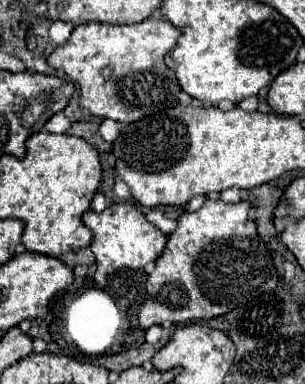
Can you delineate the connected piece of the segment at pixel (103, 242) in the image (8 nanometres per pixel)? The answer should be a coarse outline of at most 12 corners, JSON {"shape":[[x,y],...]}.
{"shape":[[129,203],[85,211],[95,283],[141,269],[167,235]]}

